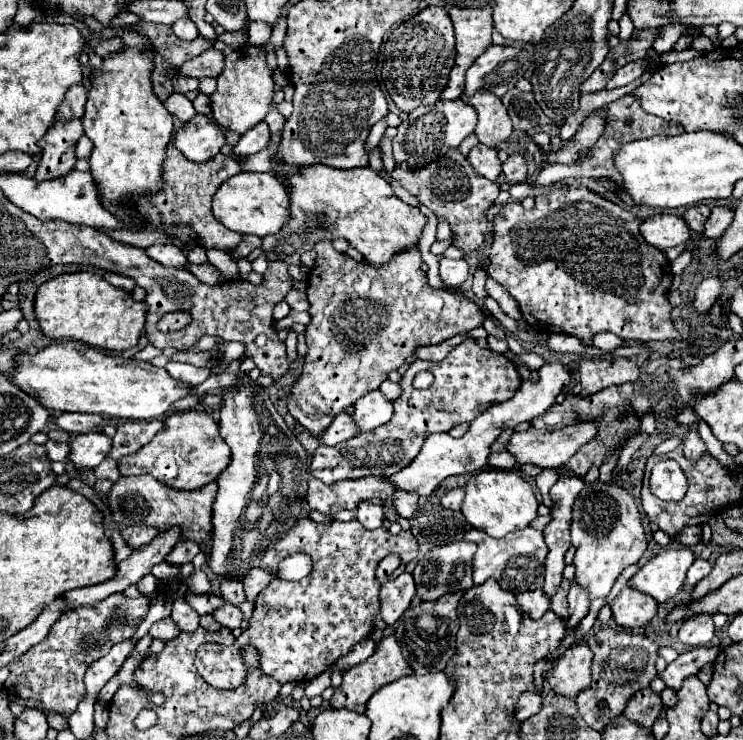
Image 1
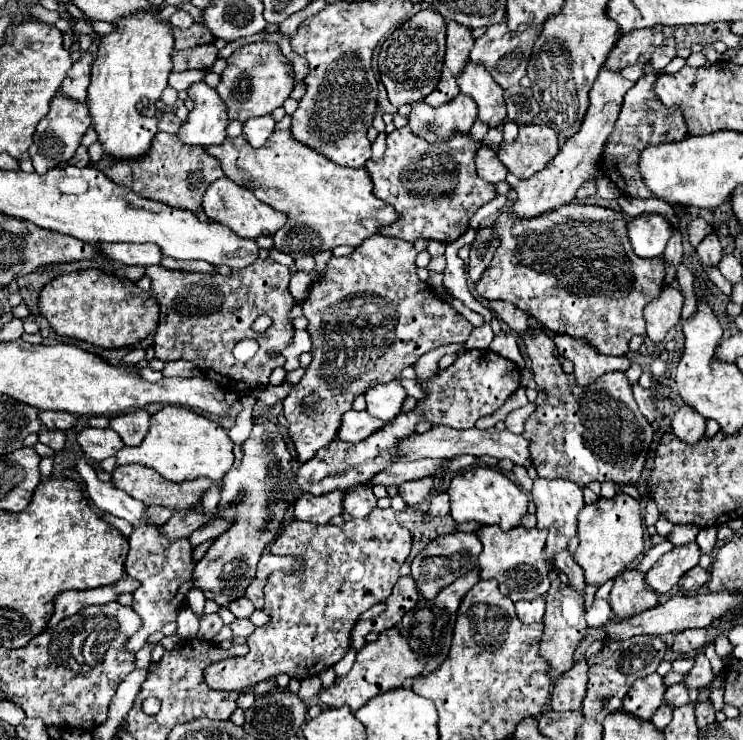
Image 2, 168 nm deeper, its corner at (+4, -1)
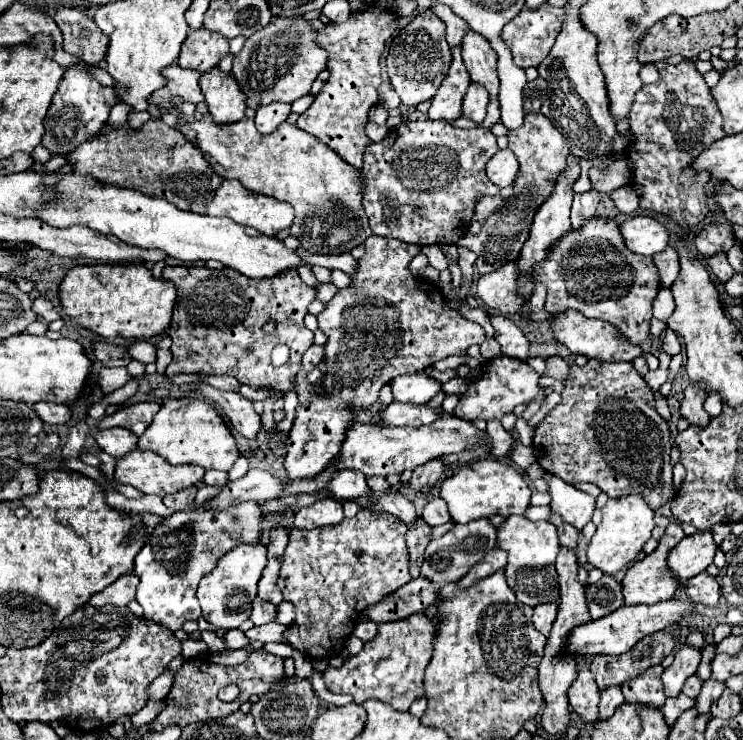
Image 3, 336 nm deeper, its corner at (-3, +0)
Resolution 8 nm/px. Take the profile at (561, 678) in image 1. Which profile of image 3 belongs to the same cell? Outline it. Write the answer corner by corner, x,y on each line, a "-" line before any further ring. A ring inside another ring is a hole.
581,670
569,690
569,704
583,722
593,724
599,718
599,688
589,670

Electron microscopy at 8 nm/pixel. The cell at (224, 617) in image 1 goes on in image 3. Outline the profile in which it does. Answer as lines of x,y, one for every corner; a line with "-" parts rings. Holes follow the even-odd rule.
269,622
265,626
255,626
247,630
245,636
249,640
259,640
259,642
283,642
283,630
287,630
287,626
279,622

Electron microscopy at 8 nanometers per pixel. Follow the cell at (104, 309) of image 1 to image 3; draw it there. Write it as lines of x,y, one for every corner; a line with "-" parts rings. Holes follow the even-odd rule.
87,264
67,272
59,296
65,314
79,326
93,330
103,338
123,336
147,340
167,330
177,290
165,278
155,278
143,264

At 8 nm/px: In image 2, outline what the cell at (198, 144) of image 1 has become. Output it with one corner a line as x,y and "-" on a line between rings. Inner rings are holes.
200,81
190,85
186,93
194,101
194,109
188,113
176,137
190,147
220,145
226,139
228,115
216,89

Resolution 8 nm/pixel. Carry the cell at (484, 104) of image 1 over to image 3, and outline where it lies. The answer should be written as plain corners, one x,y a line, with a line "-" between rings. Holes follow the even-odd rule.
469,30
461,44
461,56
471,74
471,80
483,84
489,90
491,98
497,98
499,94
499,78
495,68
497,54
487,42
487,38

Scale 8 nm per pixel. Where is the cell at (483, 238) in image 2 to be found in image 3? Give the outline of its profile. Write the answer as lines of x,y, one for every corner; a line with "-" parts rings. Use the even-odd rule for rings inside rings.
531,112
525,116
525,122
521,128
507,132
509,148
515,152
521,168
513,182
513,202
515,204
503,204
499,210
495,210
483,224
479,234
467,232
457,246
465,246
477,254
477,272
489,274
499,270
503,264
519,258
519,252
529,238
531,222
535,216
535,210
547,200
547,194
555,188
555,178
567,168
567,156
569,156
569,144
563,138
563,134
541,114

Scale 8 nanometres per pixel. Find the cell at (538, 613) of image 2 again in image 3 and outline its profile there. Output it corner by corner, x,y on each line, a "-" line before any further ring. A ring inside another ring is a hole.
547,602
547,604
535,606
533,624
535,624
535,628
537,628
543,636
549,636
551,626
553,626
553,622
555,622
555,614
557,614
557,604
555,604
555,602

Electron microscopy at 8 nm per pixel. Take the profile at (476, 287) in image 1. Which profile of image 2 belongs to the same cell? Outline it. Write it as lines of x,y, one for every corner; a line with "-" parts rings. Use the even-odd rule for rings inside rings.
484,301
484,305
488,309
492,309
512,331
530,329
528,327
528,315
524,311
520,311
518,307
510,305
510,303
500,303
500,301

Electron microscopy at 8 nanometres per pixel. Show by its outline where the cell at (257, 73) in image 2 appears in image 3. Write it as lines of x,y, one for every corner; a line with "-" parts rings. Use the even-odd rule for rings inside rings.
273,16
271,20
263,30
247,38
245,48
233,60
233,76
247,94
247,106
255,110
271,102
291,104
309,94
319,72
327,68
327,52
315,44
317,30
305,16

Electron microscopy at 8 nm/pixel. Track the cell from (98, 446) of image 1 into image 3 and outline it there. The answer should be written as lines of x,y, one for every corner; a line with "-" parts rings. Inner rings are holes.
109,428
109,430
99,432
95,440
99,442
101,450
105,450
107,454
111,454
115,458
121,458
127,452
137,448
139,436
131,434
129,430
123,430
123,428

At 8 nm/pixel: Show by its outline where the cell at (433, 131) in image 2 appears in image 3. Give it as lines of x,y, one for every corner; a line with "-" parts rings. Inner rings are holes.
473,82
465,94
465,100
463,100
463,116
481,124
487,114
487,104
489,104
487,90
483,90
483,86

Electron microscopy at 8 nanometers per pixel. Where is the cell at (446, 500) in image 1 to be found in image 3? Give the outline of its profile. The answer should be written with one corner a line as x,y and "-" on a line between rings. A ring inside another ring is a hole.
439,496
431,498
431,500
425,504
421,516
423,516
425,524
429,524
429,526
441,526
441,524
445,524
445,522
451,522
447,504
445,504

